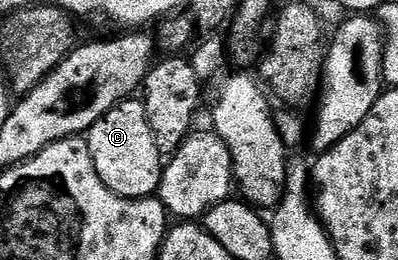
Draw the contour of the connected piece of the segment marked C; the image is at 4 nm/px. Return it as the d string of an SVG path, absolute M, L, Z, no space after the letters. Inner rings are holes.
M130 98L107 110L89 127L87 139L91 162L95 162L95 170L107 190L128 200L148 200L160 189L163 157L159 146L155 146L147 110L140 99Z

